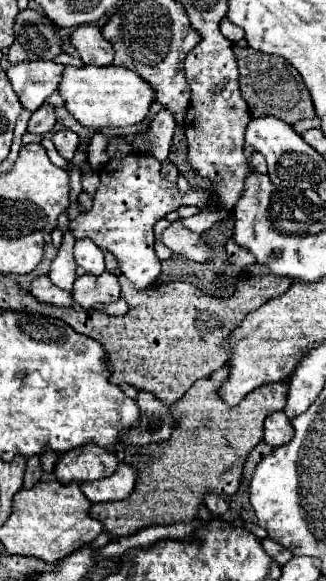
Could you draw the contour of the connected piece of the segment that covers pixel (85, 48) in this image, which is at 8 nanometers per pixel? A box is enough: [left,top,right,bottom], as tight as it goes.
[70,26,114,66]

